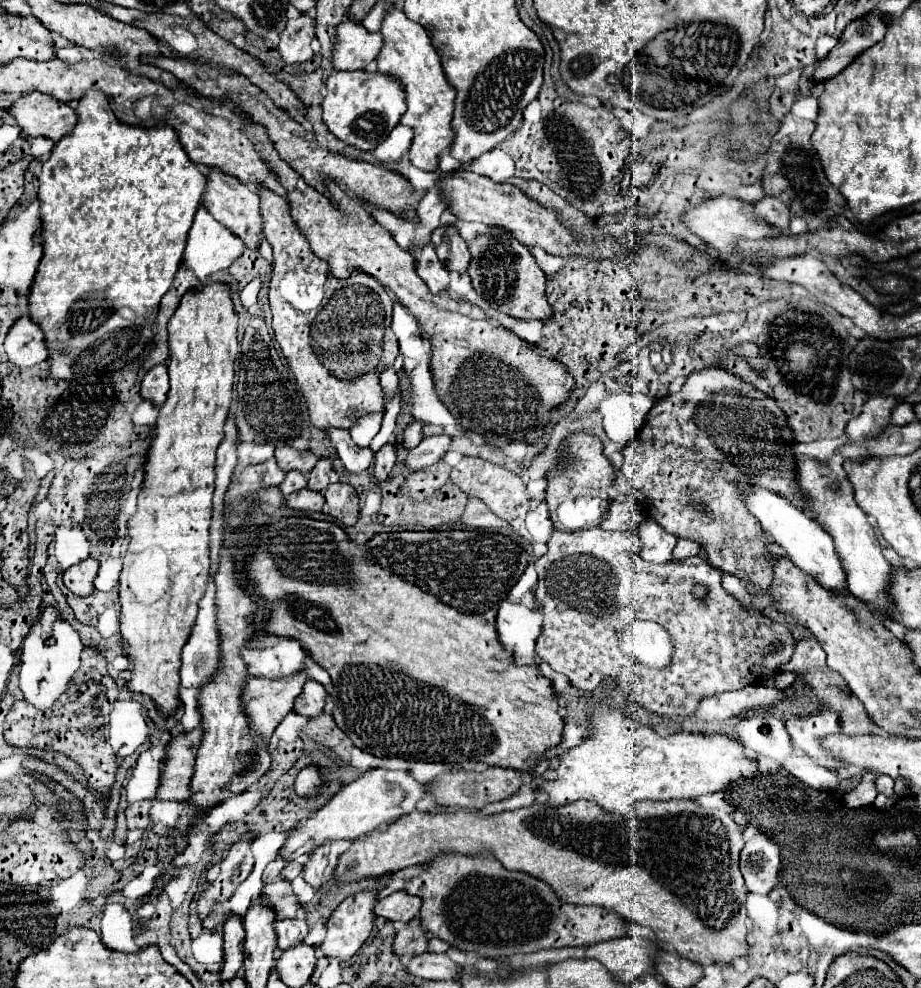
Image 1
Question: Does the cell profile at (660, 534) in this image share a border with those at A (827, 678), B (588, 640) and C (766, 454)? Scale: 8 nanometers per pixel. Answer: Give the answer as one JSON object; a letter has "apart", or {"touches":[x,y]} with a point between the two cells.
{"A":"apart","B":{"touches":[646,560]},"C":{"touches":[663,527]}}

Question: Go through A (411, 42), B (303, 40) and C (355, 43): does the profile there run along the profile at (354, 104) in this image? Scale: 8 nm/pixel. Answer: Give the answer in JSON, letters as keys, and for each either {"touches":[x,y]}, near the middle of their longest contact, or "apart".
{"A":{"touches":[403,88]},"B":"apart","C":{"touches":[349,70]}}

